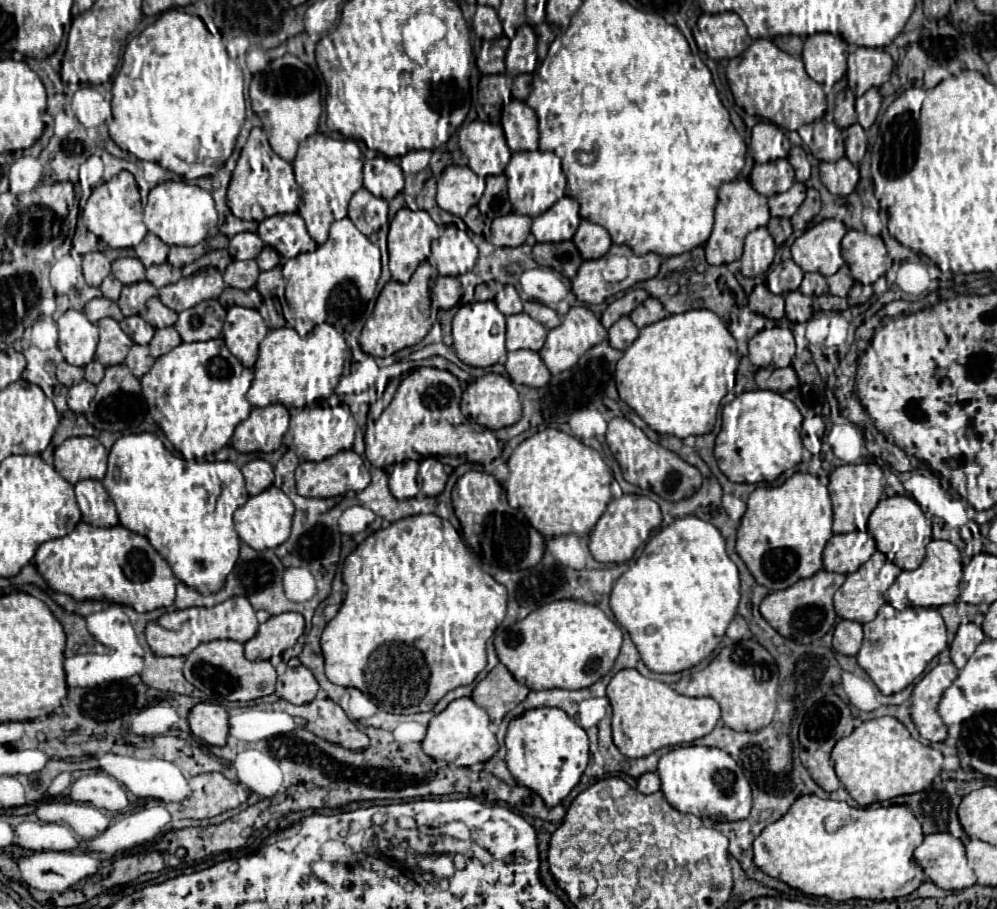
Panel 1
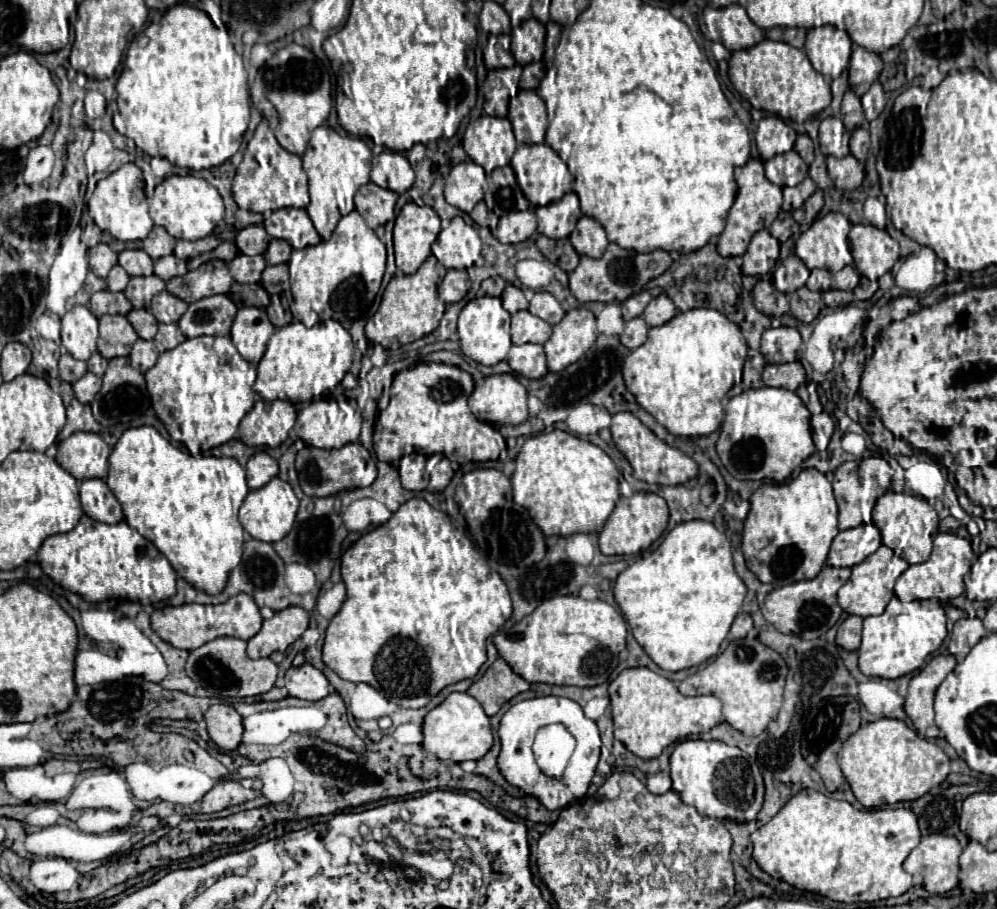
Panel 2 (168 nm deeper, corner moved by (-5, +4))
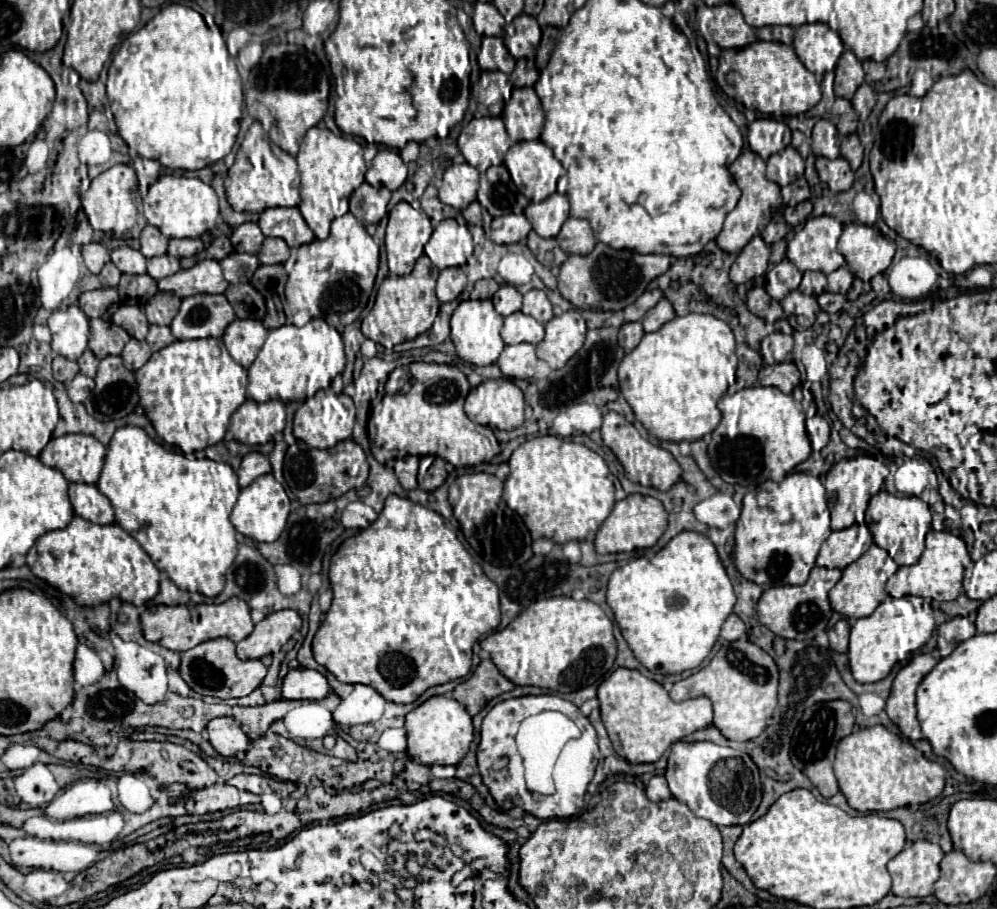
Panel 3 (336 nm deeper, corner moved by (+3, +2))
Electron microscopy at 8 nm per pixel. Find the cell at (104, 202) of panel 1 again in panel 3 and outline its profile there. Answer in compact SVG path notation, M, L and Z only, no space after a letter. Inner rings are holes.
M126 164L112 166L110 170L96 176L88 192L82 196L82 208L94 230L102 230L104 234L114 238L138 238L142 228L148 224L142 216L142 198L138 192L136 172Z

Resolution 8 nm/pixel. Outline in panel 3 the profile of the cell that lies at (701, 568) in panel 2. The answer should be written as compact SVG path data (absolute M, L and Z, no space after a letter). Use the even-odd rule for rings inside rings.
M682 532L652 558L642 556L622 568L616 568L608 580L606 601L634 656L652 674L680 674L684 670L698 668L710 654L724 620L732 614L736 594L714 544L698 532Z

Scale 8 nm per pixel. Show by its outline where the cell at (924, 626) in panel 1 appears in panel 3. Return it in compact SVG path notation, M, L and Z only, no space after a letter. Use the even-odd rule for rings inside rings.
M886 596L886 600L870 616L852 622L850 650L848 650L852 676L856 678L856 682L862 684L878 682L886 678L896 662L910 658L916 650L920 650L930 640L935 628L934 611L928 598Z

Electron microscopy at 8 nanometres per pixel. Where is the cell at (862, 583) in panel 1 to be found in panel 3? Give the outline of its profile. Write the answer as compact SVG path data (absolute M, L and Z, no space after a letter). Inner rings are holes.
M872 544L856 562L852 562L852 566L846 566L844 572L842 572L842 578L840 582L830 590L830 604L836 612L844 614L846 618L864 618L864 616L870 616L876 606L886 598L886 580L892 576L898 569L898 565L890 556L886 550L878 548L876 544Z

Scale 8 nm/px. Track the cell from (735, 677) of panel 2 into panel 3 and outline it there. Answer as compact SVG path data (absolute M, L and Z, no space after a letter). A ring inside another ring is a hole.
M746 636L722 644L716 656L696 674L676 682L670 690L674 702L706 696L714 706L714 726L734 742L746 742L762 734L768 718L778 704L778 668L774 658L760 646L752 644Z

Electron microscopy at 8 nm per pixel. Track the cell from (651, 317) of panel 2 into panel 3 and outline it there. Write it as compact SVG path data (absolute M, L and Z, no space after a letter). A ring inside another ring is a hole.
M662 298L662 300L644 316L642 324L644 324L644 330L646 330L646 332L656 332L660 326L664 326L666 322L670 322L672 318L676 318L676 312L674 312L672 304L670 304L666 298Z

